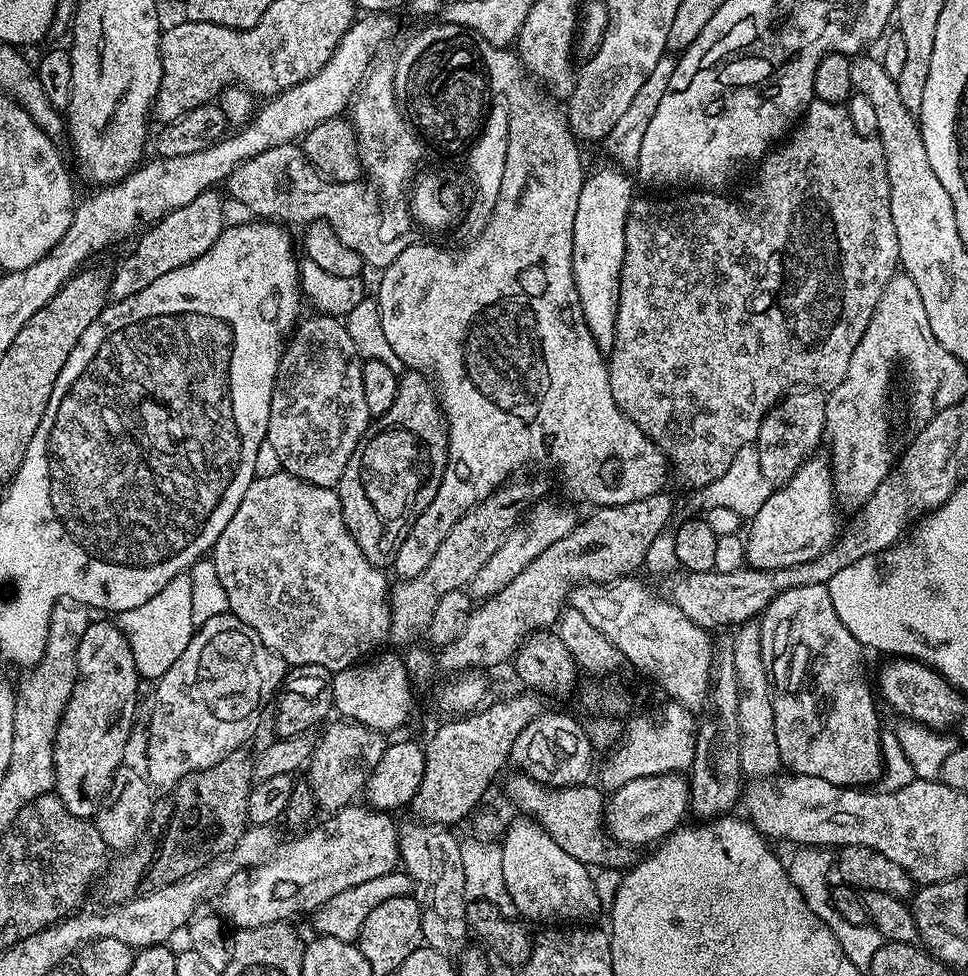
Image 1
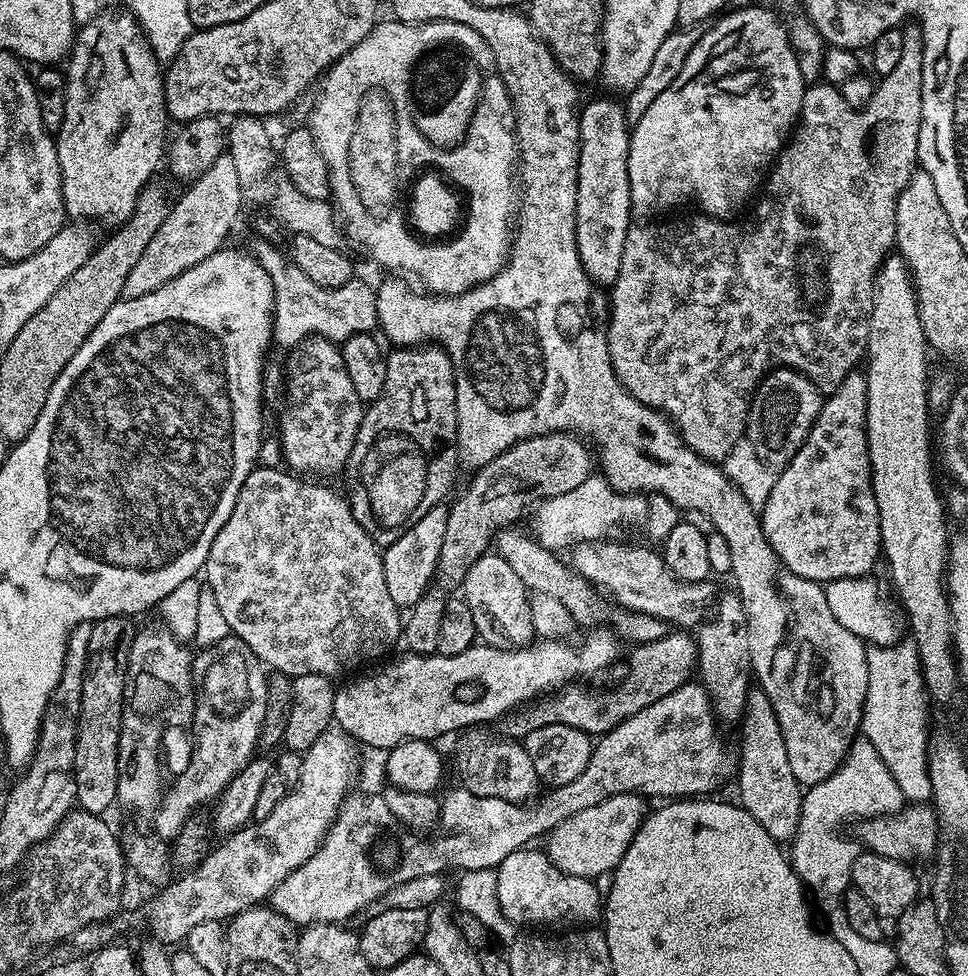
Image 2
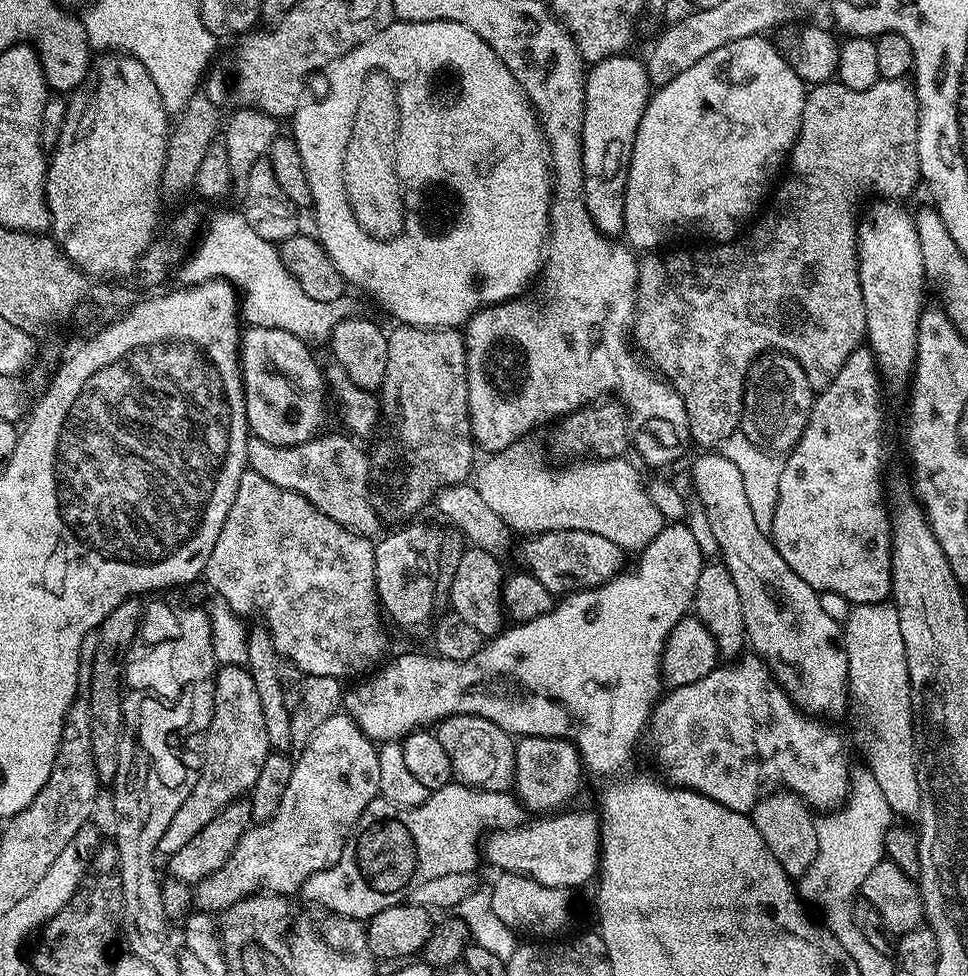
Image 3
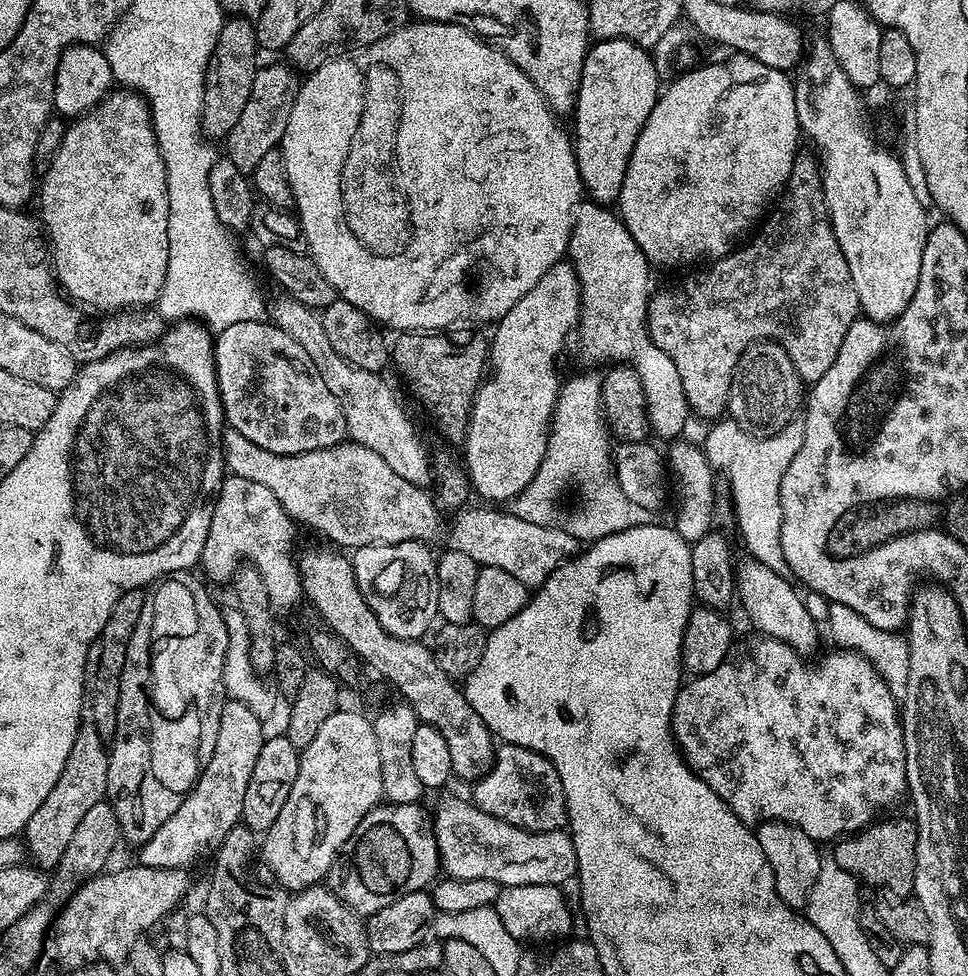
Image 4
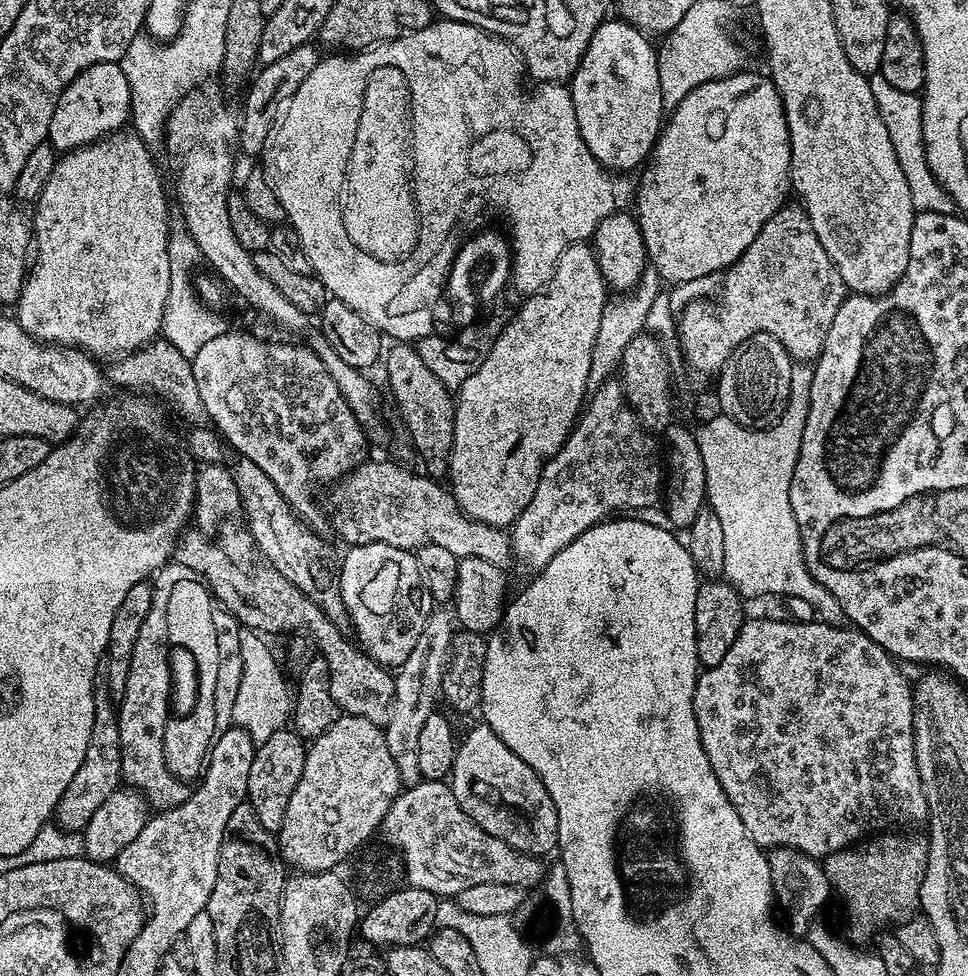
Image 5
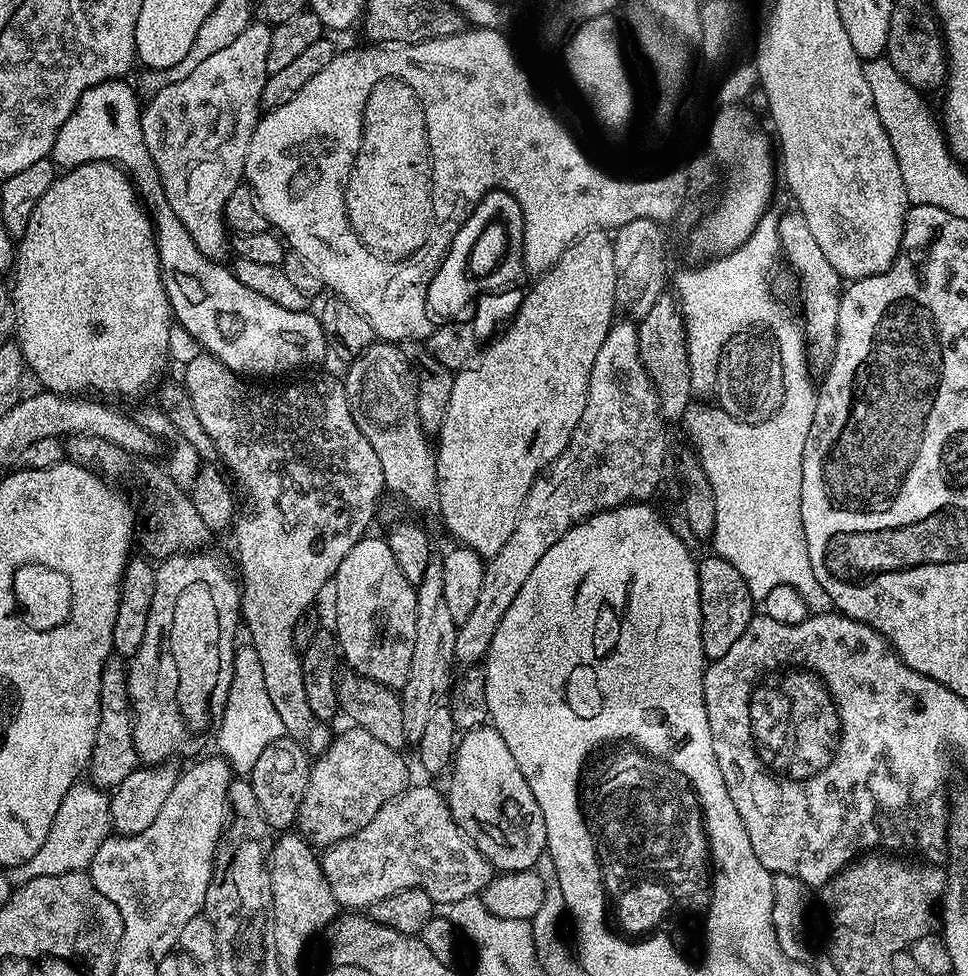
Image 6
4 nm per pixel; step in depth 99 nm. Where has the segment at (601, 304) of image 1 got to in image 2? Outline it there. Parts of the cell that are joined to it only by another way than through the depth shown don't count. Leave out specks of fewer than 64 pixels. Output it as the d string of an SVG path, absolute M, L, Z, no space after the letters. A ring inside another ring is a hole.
M592 100L580 108L580 157L578 158L578 202L576 241L586 274L597 286L610 286L622 266L622 246L633 223L628 177L630 121L623 103Z

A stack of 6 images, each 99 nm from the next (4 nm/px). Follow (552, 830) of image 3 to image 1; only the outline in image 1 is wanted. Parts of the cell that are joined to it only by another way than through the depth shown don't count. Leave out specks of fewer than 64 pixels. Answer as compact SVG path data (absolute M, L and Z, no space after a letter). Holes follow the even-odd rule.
M681 773L634 778L634 782L626 782L611 793L606 804L606 827L617 844L652 846L681 827L680 819L689 808L690 784Z

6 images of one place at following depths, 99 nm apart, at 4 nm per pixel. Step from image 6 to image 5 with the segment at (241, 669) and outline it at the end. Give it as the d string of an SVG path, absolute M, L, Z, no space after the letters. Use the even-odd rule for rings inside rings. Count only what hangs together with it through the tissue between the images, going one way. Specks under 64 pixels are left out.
M250 628L240 629L240 649L242 650L242 678L238 682L238 694L234 698L232 724L240 728L254 742L270 738L270 734L281 731L289 723L292 714L293 697L290 686L284 682L281 663L278 656L272 653L261 633Z

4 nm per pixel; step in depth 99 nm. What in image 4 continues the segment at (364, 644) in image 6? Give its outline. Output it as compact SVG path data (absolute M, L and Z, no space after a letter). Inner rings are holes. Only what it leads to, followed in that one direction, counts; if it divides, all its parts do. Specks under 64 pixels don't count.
M411 540L397 544L362 546L351 553L356 585L366 598L378 622L392 636L403 640L420 640L438 620L436 589L437 557L427 543Z

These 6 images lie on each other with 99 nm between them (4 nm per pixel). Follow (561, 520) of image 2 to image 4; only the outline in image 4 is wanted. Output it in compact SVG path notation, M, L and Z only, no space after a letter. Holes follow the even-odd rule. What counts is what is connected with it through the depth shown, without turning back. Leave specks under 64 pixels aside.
M584 371L588 372L561 383L552 423L548 425L548 445L542 466L538 466L538 474L530 486L510 501L510 510L526 522L551 525L555 521L552 519L556 516L560 495L571 484L576 484L580 491L580 508L562 520L562 526L578 541L595 542L634 526L653 523L654 514L638 506L638 502L630 502L618 486L614 475L614 452L611 447L608 449L610 432L602 411L604 382L601 373L596 373L599 371Z

